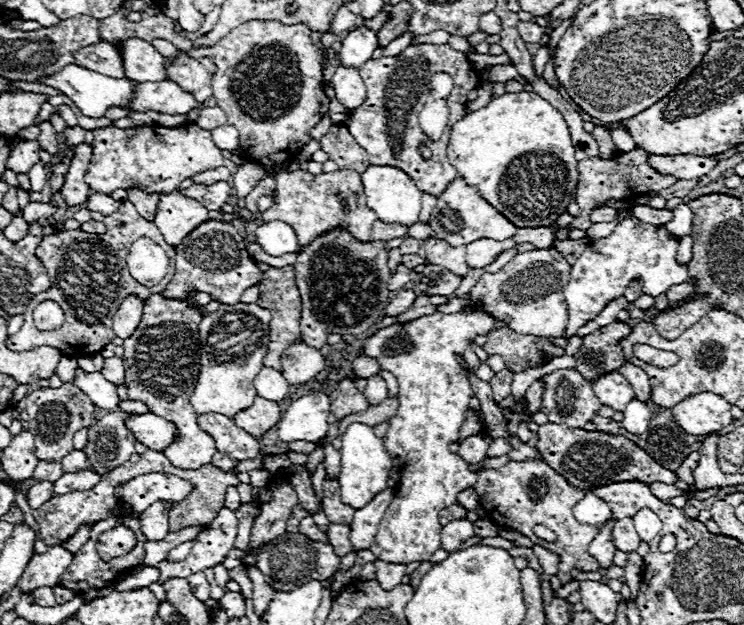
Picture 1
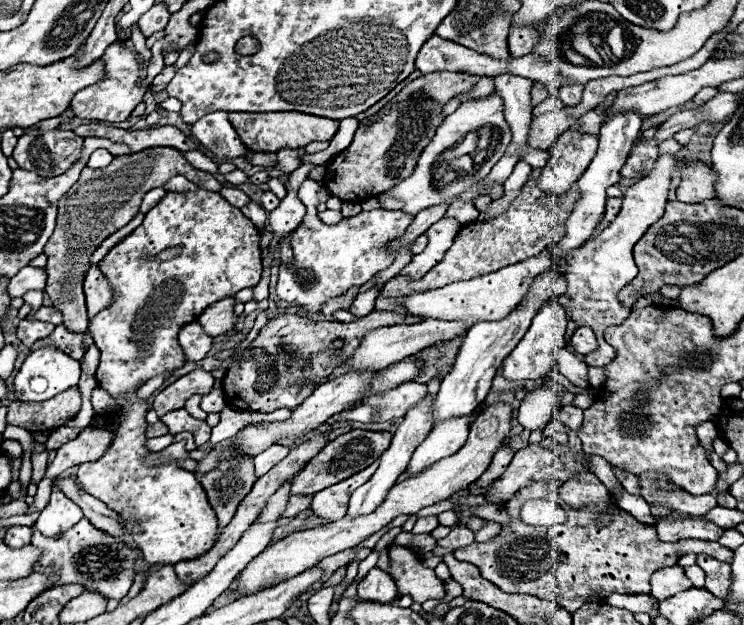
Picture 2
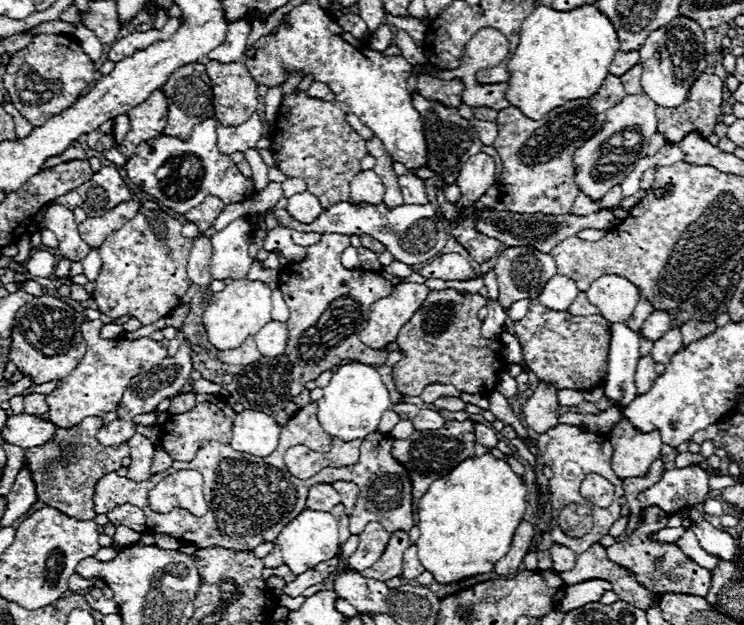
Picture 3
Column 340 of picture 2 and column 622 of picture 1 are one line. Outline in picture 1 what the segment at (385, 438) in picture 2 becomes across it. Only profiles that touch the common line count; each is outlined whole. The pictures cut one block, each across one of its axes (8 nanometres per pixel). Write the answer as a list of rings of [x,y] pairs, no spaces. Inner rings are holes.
[[[548,422],[538,428],[536,448],[544,454],[544,462],[548,462],[560,476],[566,478],[568,484],[590,490],[592,486],[604,486],[608,482],[624,482],[624,480],[640,480],[640,482],[668,482],[676,484],[678,476],[660,466],[652,456],[648,456],[642,448],[638,448],[632,440],[624,436],[612,436],[606,432],[586,432],[580,428],[568,428],[564,424]]]

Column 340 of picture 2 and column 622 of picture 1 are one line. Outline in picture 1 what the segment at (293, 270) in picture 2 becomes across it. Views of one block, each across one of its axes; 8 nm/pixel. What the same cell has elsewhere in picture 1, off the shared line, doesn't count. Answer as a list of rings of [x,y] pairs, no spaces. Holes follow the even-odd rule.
[[[632,216],[624,218],[610,236],[590,242],[584,254],[572,266],[570,282],[564,288],[564,298],[570,314],[566,336],[576,334],[580,326],[594,320],[604,310],[604,306],[610,300],[622,296],[628,284],[636,278],[640,278],[642,290],[648,296],[664,294],[670,286],[686,282],[688,266],[676,262],[676,250],[678,238],[674,238],[664,224],[646,224]]]

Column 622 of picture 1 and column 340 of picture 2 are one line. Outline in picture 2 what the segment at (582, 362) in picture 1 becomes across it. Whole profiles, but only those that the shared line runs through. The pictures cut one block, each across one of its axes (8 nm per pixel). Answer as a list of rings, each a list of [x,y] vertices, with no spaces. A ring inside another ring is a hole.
[[[372,312],[368,316],[362,316],[350,324],[344,322],[322,322],[322,320],[310,320],[298,314],[278,314],[276,318],[270,318],[268,324],[258,332],[256,340],[250,342],[250,346],[242,352],[242,358],[236,366],[228,368],[222,390],[228,398],[228,404],[242,412],[274,412],[278,408],[290,408],[294,410],[312,394],[312,388],[306,386],[306,376],[316,374],[318,378],[328,378],[334,368],[338,368],[346,358],[354,354],[358,348],[362,336],[370,330],[376,330],[380,326],[392,326],[392,324],[410,324],[416,322],[414,316],[400,316],[394,312]],[[342,338],[344,346],[338,358],[332,358],[328,354],[330,344]]]

